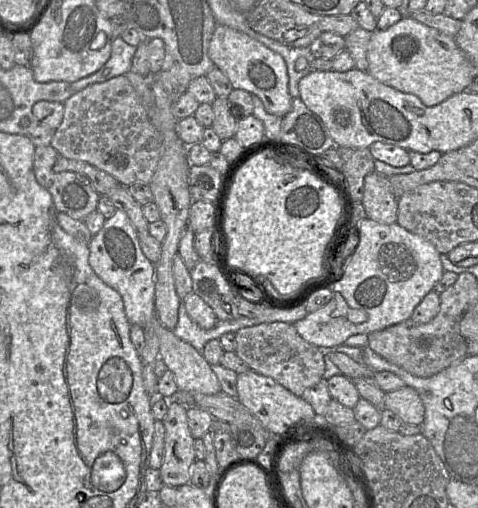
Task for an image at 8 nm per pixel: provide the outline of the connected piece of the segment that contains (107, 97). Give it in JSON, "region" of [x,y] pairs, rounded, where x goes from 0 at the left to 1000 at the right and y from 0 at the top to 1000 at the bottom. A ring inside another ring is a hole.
{"region":[[[262,148],[195,163],[134,201],[128,244],[113,258],[107,287],[142,313],[182,319],[238,348],[251,364],[312,362],[335,309],[335,264],[316,244],[293,193]]]}

